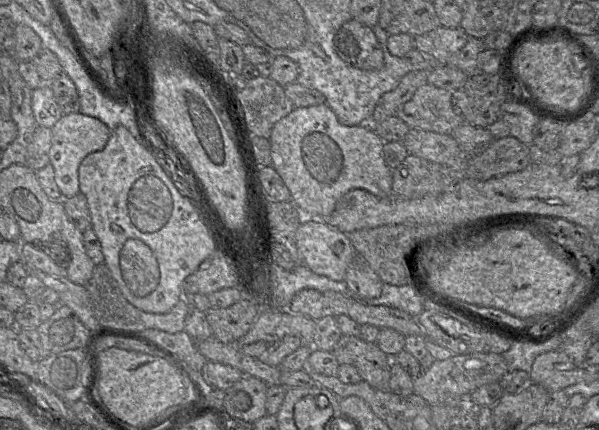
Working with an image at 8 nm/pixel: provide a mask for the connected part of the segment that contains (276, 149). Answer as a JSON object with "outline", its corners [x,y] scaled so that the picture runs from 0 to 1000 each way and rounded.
{"outline":[[[544,240],[491,251],[456,293],[449,330],[452,384],[482,442],[486,470],[509,507],[546,507],[558,491],[564,465],[589,440],[611,442],[631,460],[656,458],[656,393],[648,388],[638,360],[641,328],[614,288],[568,288]]]}

